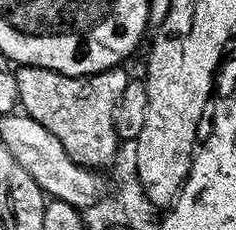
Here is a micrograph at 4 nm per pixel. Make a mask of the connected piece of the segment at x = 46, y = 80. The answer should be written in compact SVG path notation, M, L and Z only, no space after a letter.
M24 67L16 73L19 104L62 143L67 155L83 169L104 171L115 159L115 113L130 82L127 68L108 69L93 77L67 77L49 69Z

